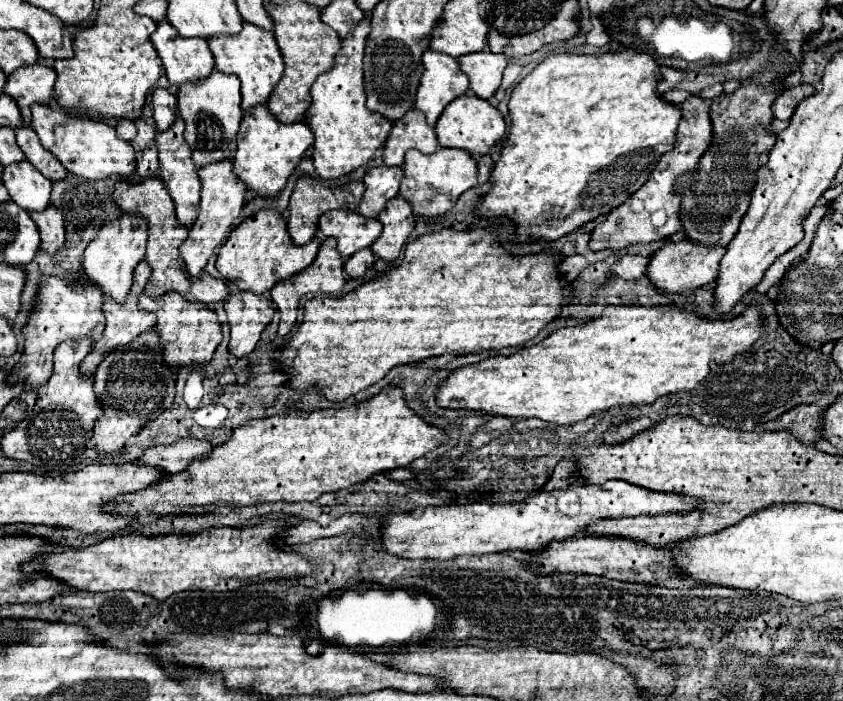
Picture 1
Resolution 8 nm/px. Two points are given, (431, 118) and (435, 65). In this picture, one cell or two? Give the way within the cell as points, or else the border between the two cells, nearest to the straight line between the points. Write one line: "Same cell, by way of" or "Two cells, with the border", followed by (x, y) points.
Same cell, by way of (437, 92)

